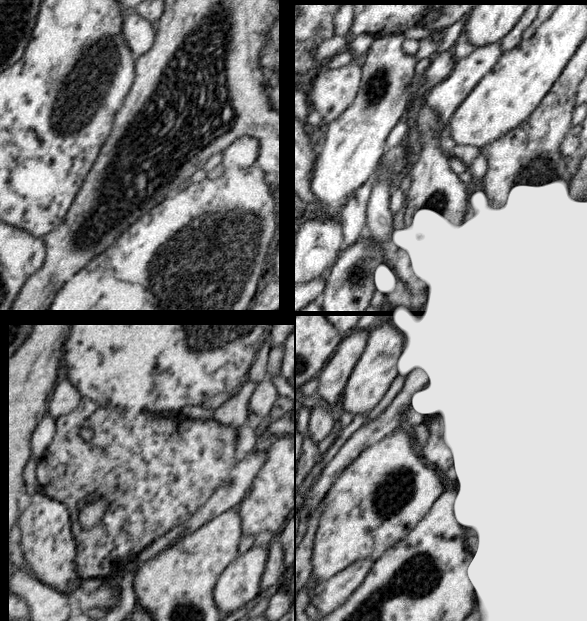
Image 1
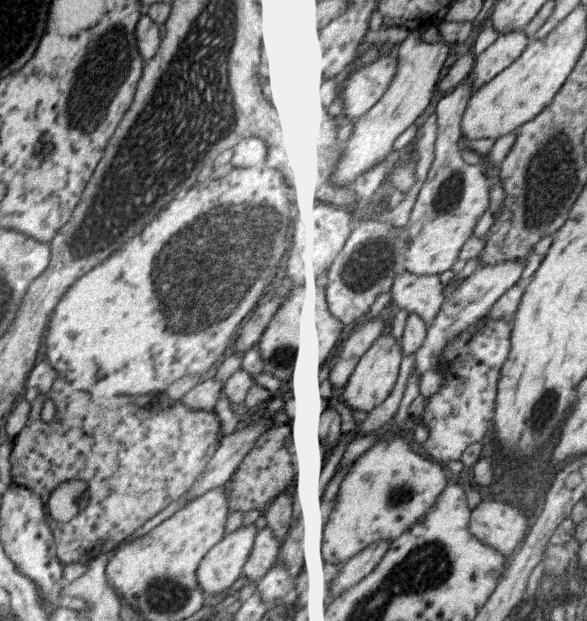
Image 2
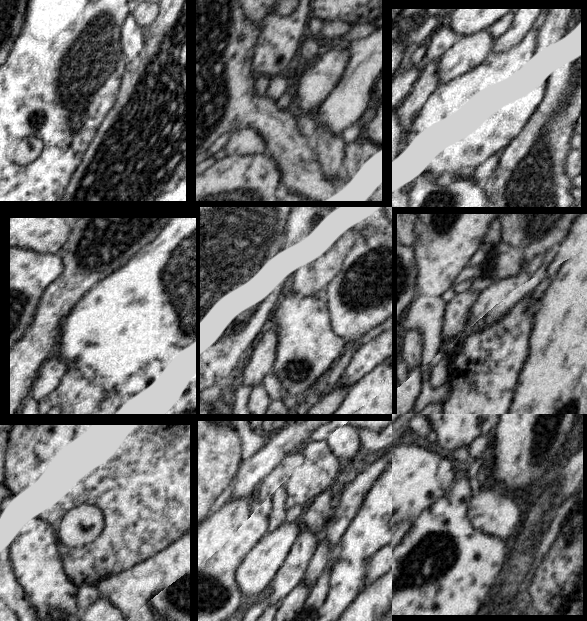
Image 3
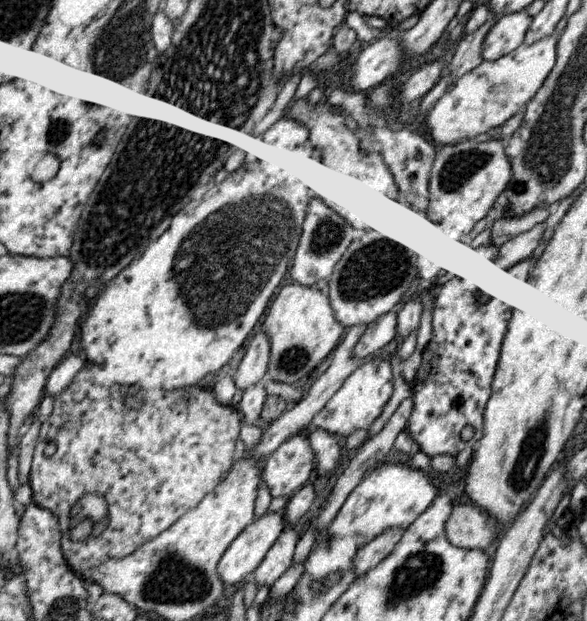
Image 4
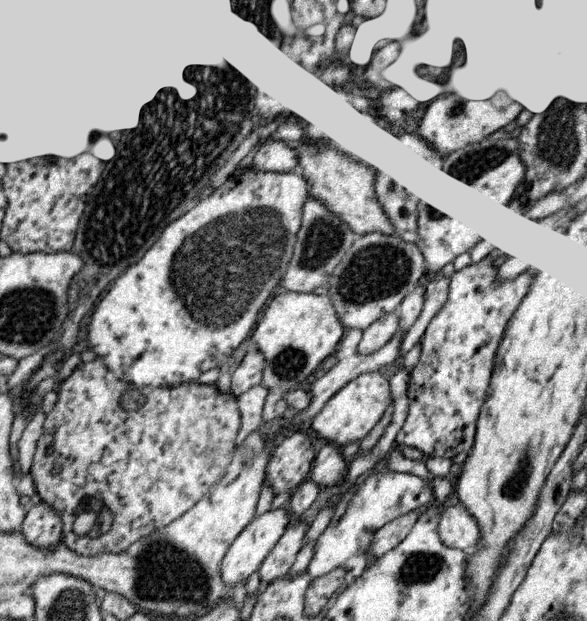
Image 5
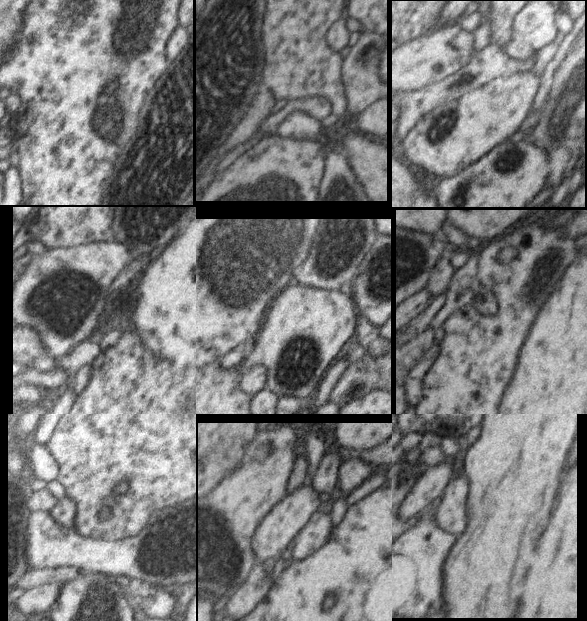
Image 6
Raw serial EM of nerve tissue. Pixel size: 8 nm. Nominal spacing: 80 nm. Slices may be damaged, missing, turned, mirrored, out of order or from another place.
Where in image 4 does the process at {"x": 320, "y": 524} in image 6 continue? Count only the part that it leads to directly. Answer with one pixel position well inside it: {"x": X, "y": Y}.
{"x": 278, "y": 559}

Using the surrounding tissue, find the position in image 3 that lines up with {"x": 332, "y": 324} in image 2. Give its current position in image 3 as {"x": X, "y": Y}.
{"x": 329, "y": 343}

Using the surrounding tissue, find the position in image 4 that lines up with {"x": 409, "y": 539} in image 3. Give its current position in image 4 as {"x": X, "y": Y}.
{"x": 388, "y": 560}

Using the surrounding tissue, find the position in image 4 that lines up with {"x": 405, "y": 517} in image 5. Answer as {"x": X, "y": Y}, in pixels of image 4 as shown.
{"x": 407, "y": 518}

